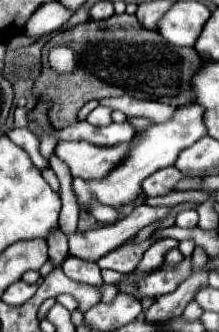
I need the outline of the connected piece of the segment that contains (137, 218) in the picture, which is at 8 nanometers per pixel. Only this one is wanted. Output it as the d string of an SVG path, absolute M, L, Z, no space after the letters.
M137 205L131 215L125 219L119 219L111 225L103 225L93 231L75 231L69 233L69 253L87 261L97 261L99 257L107 255L109 251L121 247L125 241L133 239L143 227L149 223L165 217L171 211L171 207L149 207L149 205Z

